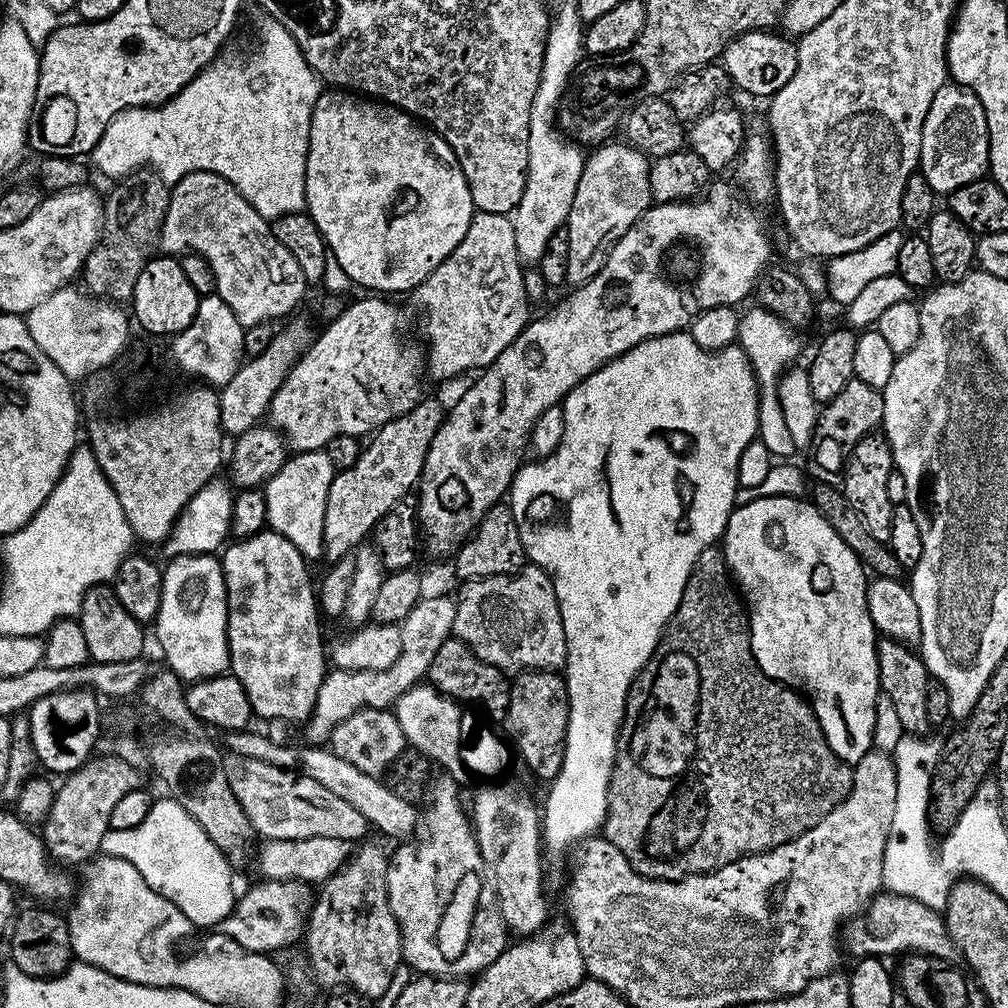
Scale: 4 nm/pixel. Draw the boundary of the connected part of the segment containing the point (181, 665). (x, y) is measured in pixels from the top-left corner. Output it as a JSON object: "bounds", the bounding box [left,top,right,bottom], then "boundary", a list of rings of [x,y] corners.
{"bounds":[154,553,229,681],"boundary":[[[190,553],[174,556],[163,565],[162,606],[154,621],[156,640],[164,651],[167,667],[181,681],[205,680],[211,676],[223,676],[229,671],[228,663],[228,591],[224,581],[223,563],[215,555]]]}

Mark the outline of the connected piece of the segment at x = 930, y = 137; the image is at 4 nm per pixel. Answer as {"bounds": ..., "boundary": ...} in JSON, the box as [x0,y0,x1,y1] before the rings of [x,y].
{"bounds":[920,82,988,194],"boundary":[[[946,82],[934,94],[924,119],[920,163],[922,174],[938,194],[958,190],[966,182],[985,179],[988,167],[988,119],[982,102],[970,88]]]}

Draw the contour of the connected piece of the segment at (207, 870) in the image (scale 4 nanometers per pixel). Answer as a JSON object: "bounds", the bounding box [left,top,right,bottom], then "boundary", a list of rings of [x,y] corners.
{"bounds":[103,798,238,926],"boundary":[[[175,798],[167,799],[157,799],[146,814],[146,818],[138,822],[138,826],[130,830],[109,828],[108,833],[104,835],[103,855],[117,856],[130,862],[136,867],[138,874],[146,878],[148,885],[158,890],[158,894],[162,894],[170,902],[174,902],[178,910],[182,910],[182,914],[186,914],[186,918],[194,926],[200,926],[200,924],[213,926],[226,919],[237,904],[238,892],[232,889],[233,865],[220,848],[214,846],[214,842],[210,842],[206,830],[202,830],[202,826],[198,826],[198,822],[194,822],[194,818],[186,814],[184,807]]]}

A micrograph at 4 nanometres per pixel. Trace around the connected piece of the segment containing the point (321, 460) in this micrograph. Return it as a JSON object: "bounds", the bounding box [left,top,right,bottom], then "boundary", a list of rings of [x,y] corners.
{"bounds":[262,451,334,562],"boundary":[[[327,451],[296,452],[289,455],[282,470],[270,477],[262,488],[268,511],[267,527],[294,542],[309,562],[319,561],[324,554],[326,498],[330,494],[333,475],[334,469]]]}

